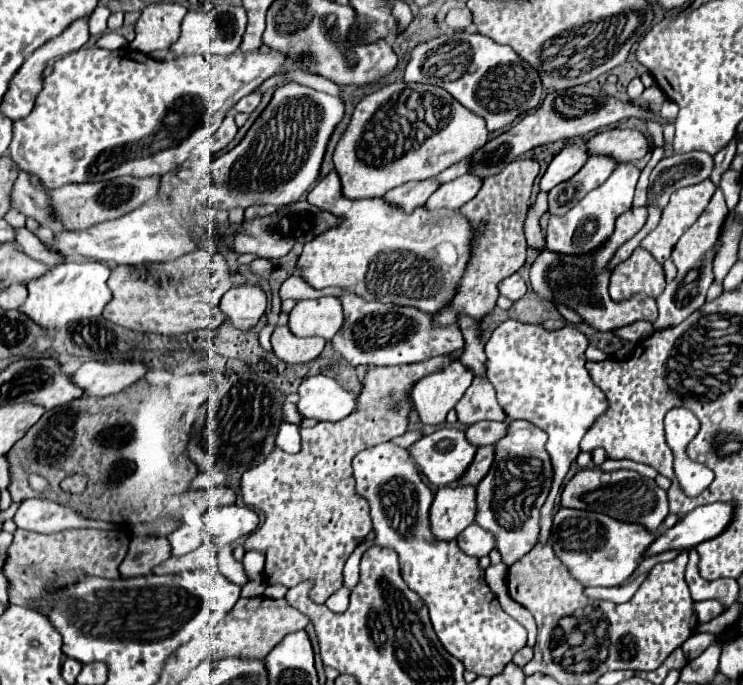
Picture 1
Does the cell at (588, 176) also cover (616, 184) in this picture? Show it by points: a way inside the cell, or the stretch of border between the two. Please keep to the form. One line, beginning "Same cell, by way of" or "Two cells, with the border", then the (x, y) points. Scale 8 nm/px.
Two cells, with the border (551, 216), (566, 215), (585, 195), (588, 195), (593, 189), (604, 183), (607, 177), (613, 173), (618, 163)

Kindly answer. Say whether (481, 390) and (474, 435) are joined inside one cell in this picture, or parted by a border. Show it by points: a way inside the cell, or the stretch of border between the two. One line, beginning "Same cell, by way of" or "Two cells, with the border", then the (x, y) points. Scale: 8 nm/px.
Two cells, with the border (470, 426), (472, 424), (478, 423), (479, 421), (484, 420), (504, 422)

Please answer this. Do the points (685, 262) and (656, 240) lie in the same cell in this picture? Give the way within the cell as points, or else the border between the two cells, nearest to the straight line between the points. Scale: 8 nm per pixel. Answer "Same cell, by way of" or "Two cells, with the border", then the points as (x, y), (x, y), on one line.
Two cells, with the border (671, 258), (673, 247), (681, 238), (681, 235), (697, 221), (701, 213), (707, 208), (716, 187)

